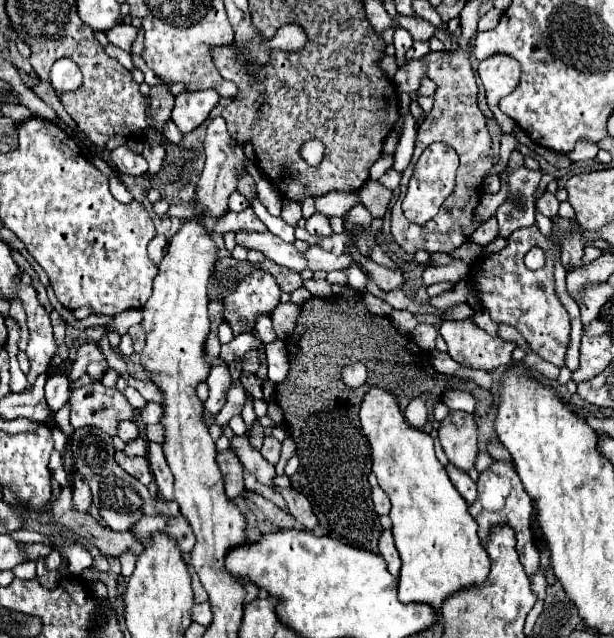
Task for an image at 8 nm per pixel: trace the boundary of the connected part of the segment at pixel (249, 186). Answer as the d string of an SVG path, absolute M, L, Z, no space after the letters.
M242 173L242 175L238 177L238 191L240 191L242 195L246 195L248 199L252 197L252 193L254 193L254 179L252 179L248 173Z

